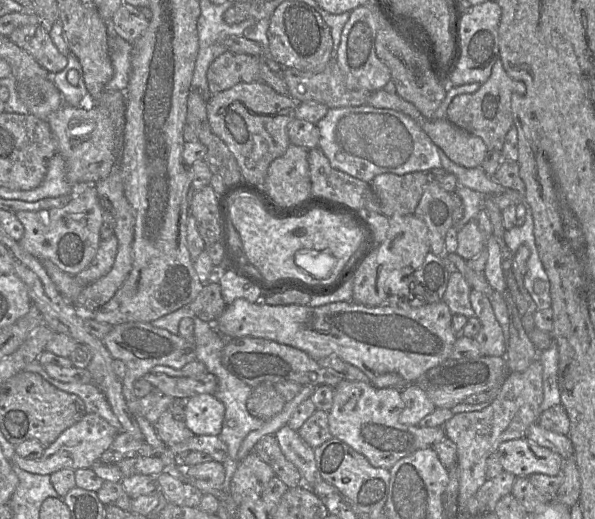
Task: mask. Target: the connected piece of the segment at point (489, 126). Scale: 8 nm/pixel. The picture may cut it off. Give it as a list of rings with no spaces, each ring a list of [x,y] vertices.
[[[500,58],[496,60],[487,81],[471,94],[461,94],[453,98],[450,103],[446,120],[455,126],[480,137],[488,151],[501,151],[505,137],[514,125],[511,109],[511,95],[518,82],[513,81],[504,70]]]

